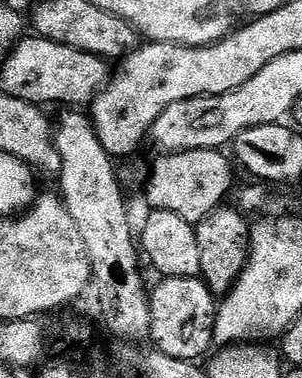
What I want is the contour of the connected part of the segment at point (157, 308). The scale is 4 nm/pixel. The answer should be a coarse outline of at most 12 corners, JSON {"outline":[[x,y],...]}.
{"outline":[[200,277],[151,290],[155,348],[199,362],[217,298]]}

